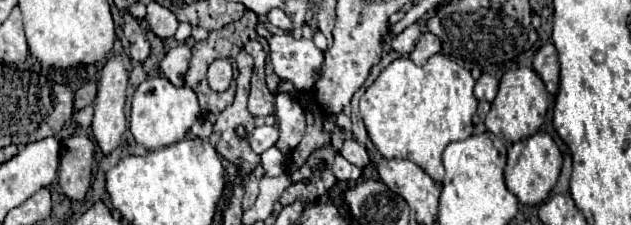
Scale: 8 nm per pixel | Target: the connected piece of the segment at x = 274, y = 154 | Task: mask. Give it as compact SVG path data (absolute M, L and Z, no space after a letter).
M272 146L262 154L262 166L268 176L282 174L286 170L286 164L288 164L288 158L282 154L282 150L278 146Z

